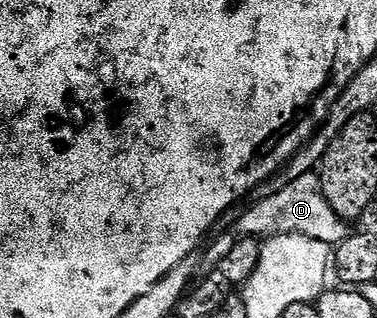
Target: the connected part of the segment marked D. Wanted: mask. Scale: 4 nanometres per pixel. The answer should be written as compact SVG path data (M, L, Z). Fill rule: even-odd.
M317 172L300 175L300 179L292 179L281 191L276 191L267 197L258 197L255 205L250 205L242 213L238 221L238 233L244 237L257 237L265 239L268 237L279 237L280 235L304 235L308 239L316 239L328 246L339 245L348 236L347 222L332 211L328 199L324 199L322 190L322 178Z

